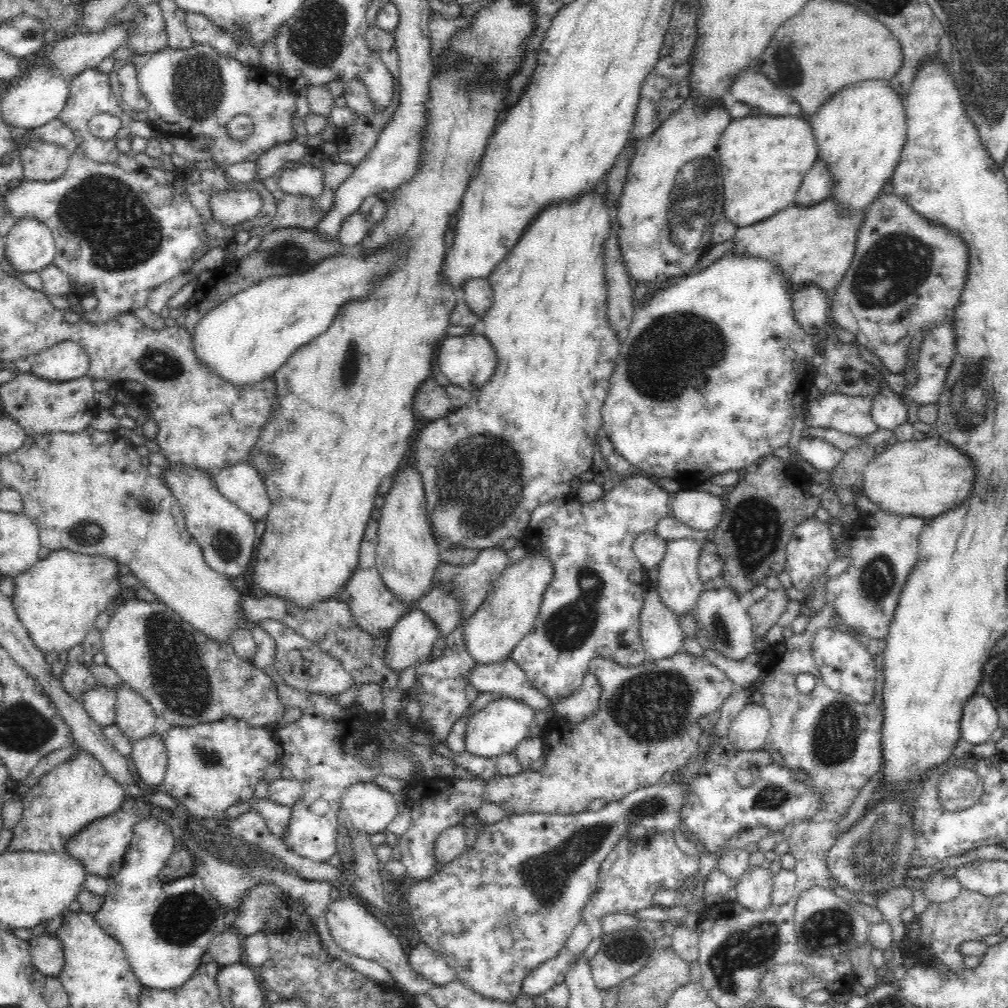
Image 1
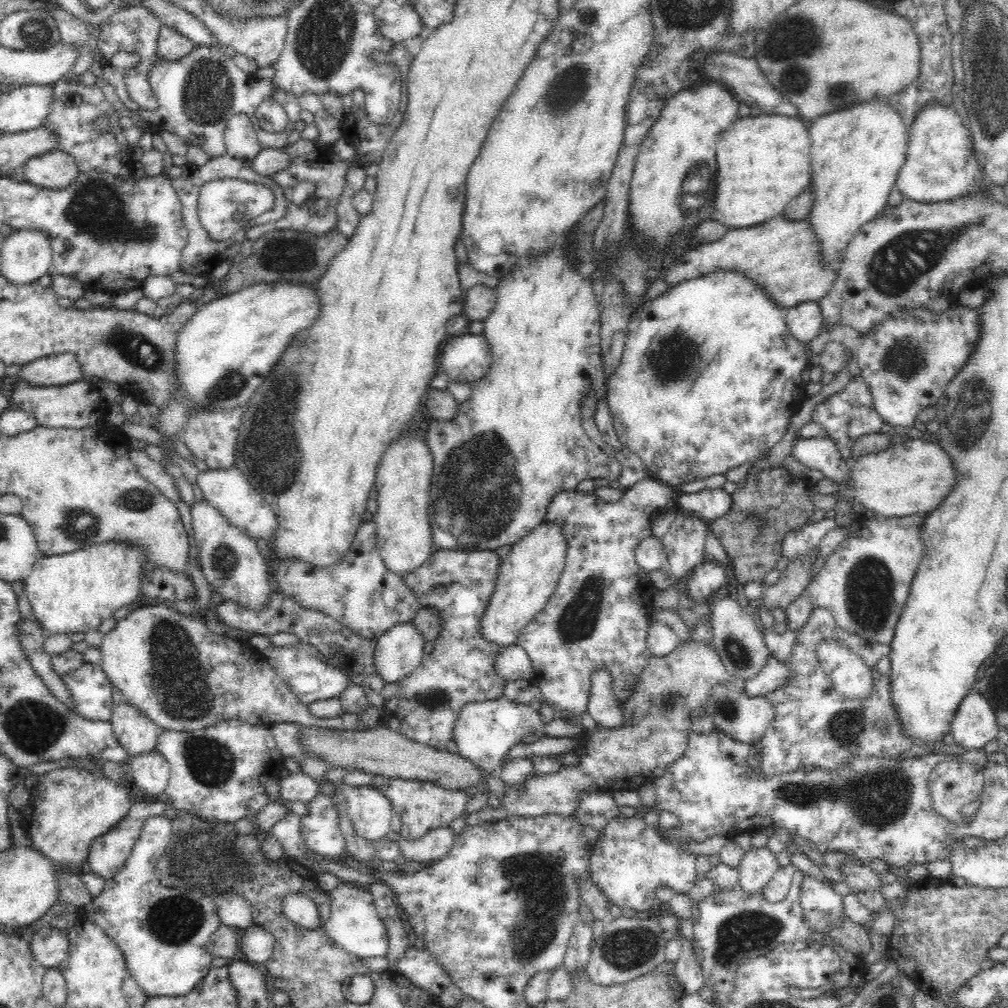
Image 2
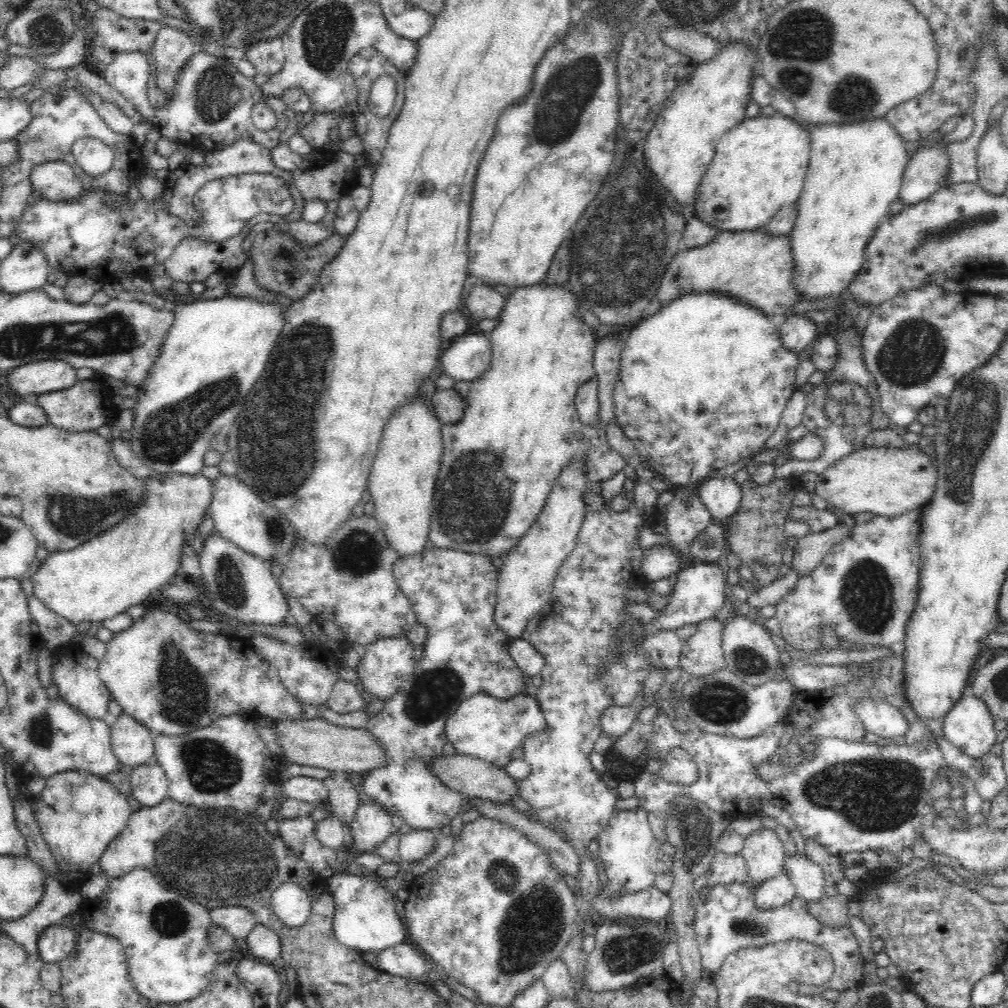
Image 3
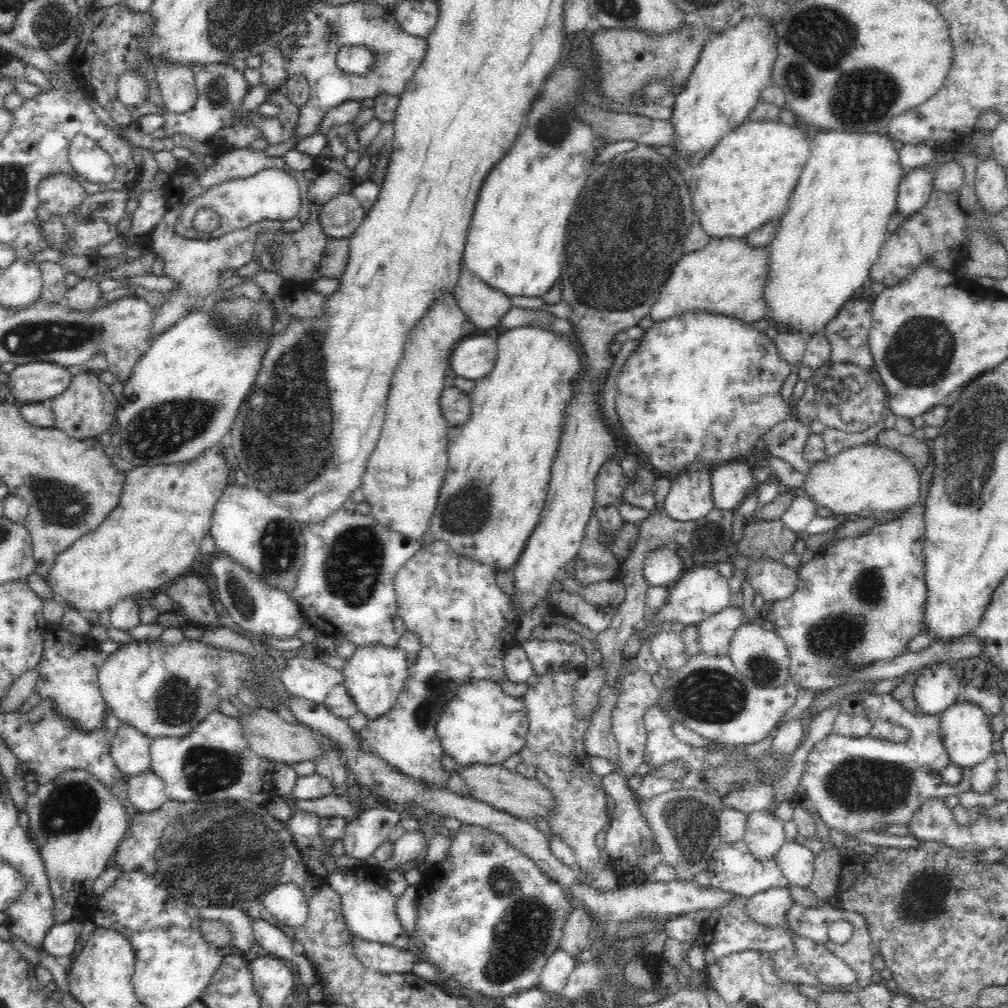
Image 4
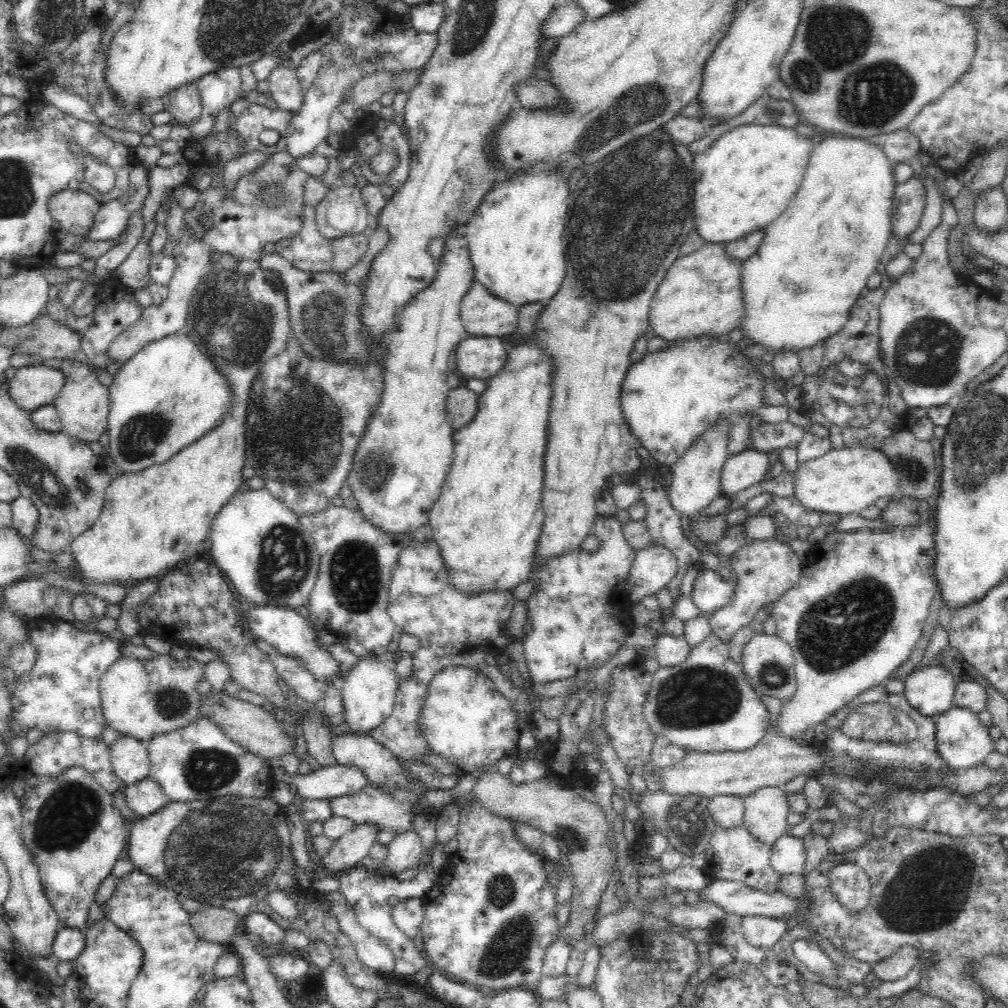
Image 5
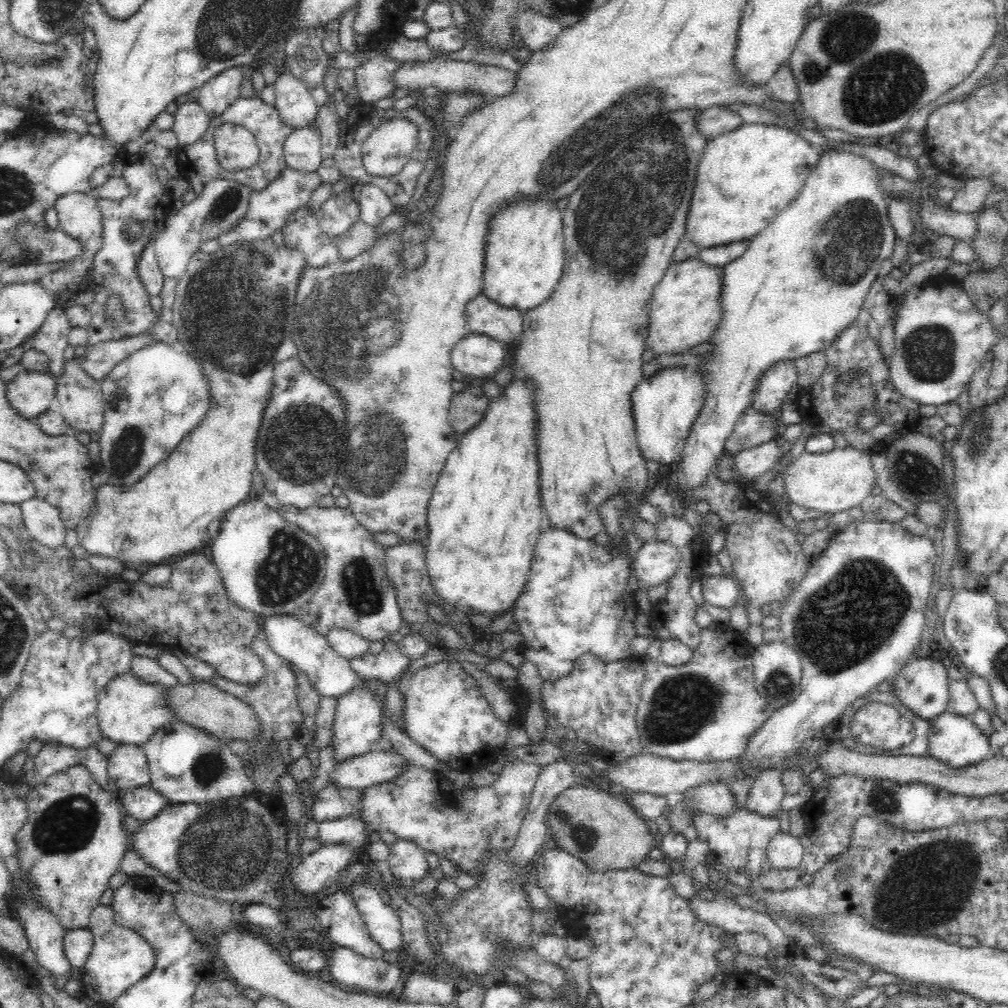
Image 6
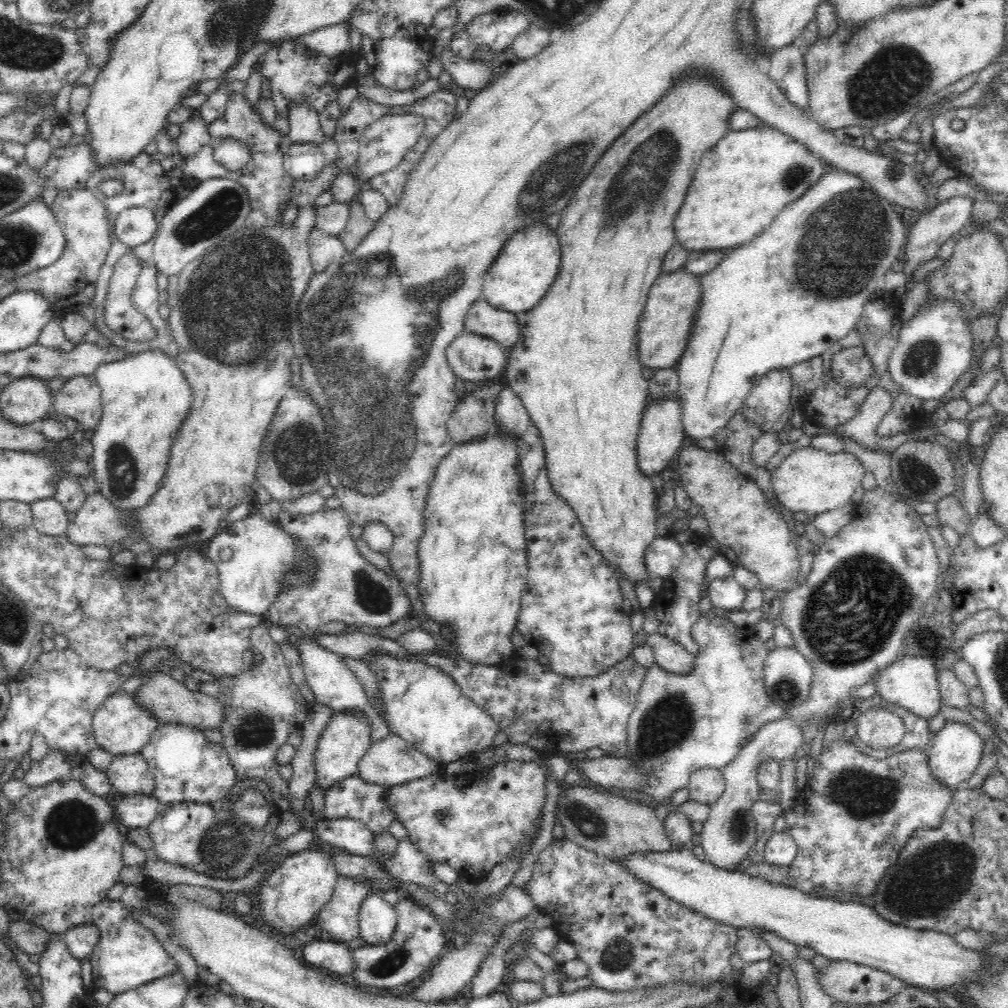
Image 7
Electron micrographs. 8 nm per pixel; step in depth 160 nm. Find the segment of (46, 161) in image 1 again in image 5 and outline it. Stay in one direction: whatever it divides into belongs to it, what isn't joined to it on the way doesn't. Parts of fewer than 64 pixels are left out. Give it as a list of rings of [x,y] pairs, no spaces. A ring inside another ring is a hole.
[[[64,189],[54,192],[50,198],[48,198],[48,212],[51,214],[51,218],[54,221],[58,221],[60,224],[59,229],[67,231],[73,235],[84,236],[86,232],[93,226],[96,212],[100,206],[100,202],[97,201],[91,194],[77,189]]]

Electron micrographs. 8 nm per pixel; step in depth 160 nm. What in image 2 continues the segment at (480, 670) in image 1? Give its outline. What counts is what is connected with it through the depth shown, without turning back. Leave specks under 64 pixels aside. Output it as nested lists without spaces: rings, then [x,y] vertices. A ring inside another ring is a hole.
[[[516,643],[500,649],[500,654],[496,656],[496,662],[492,667],[494,667],[494,673],[506,679],[506,682],[530,680],[532,677],[532,661],[528,658],[528,653]]]

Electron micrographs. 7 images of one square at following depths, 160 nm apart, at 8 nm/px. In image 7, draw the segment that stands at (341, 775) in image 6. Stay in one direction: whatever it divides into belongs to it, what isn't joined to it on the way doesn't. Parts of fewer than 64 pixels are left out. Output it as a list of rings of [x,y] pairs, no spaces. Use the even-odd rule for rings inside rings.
[[[392,732],[382,740],[373,741],[367,748],[367,751],[357,763],[356,776],[368,784],[380,784],[385,787],[392,787],[438,773],[441,767],[442,764],[437,760],[432,760],[429,756],[418,751],[407,740],[400,738],[400,736]]]

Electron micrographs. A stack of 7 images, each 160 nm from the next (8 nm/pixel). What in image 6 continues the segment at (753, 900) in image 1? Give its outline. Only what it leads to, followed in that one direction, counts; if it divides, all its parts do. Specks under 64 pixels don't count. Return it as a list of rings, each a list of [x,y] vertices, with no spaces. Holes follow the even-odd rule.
[[[778,769],[762,771],[748,788],[748,796],[744,806],[748,813],[756,813],[762,817],[780,817],[784,807],[785,786]]]

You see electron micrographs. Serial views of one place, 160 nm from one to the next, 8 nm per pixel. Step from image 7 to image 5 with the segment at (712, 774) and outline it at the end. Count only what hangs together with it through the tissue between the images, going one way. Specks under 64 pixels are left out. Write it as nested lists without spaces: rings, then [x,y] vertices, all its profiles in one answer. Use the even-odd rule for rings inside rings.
[[[718,795],[709,798],[708,810],[718,827],[731,829],[743,824],[744,797]]]

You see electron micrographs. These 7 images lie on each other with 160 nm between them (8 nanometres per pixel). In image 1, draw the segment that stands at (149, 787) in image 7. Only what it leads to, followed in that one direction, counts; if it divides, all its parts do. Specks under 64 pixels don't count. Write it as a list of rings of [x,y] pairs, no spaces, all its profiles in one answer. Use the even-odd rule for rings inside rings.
[[[123,681],[115,692],[116,726],[132,741],[154,734],[157,716],[148,701]]]

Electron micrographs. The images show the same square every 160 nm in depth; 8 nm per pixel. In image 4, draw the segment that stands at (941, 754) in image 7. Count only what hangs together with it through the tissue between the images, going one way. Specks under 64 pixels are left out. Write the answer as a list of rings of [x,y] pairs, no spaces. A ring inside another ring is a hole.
[[[958,700],[958,702],[952,704],[952,706],[944,711],[939,725],[950,763],[963,767],[971,767],[983,762],[986,757],[993,753],[993,729],[991,728],[990,721],[991,719],[978,704],[973,704],[966,700]]]

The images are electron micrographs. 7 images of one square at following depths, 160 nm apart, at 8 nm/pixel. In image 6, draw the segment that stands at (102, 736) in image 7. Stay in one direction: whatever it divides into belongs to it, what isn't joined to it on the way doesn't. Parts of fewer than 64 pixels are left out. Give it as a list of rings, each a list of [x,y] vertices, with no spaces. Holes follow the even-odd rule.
[[[132,671],[120,672],[108,681],[99,695],[97,710],[103,736],[117,745],[143,745],[161,726],[176,720],[176,713],[168,705],[167,688],[159,682],[144,681]]]

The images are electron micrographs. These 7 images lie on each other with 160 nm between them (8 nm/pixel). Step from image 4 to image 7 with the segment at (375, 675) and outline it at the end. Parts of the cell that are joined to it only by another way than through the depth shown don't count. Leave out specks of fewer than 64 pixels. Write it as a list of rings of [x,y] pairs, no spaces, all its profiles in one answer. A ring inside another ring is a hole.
[[[334,711],[326,725],[314,755],[315,760],[315,780],[320,784],[320,788],[326,790],[332,784],[356,775],[357,763],[361,756],[372,744],[371,726],[367,716],[356,711]]]

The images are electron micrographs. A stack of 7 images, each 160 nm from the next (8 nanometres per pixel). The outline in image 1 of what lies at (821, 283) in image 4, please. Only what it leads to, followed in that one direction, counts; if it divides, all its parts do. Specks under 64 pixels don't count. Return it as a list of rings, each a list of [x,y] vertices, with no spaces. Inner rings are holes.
[[[864,80],[860,84],[856,82],[842,88],[830,100],[826,100],[814,115],[807,118],[810,118],[807,122],[813,129],[813,135],[818,144],[818,156],[828,162],[828,168],[835,178],[835,187],[830,197],[839,202],[839,208],[844,210],[844,213],[864,210],[882,192],[882,186],[892,176],[894,168],[900,161],[907,136],[902,95],[896,93],[886,80]]]

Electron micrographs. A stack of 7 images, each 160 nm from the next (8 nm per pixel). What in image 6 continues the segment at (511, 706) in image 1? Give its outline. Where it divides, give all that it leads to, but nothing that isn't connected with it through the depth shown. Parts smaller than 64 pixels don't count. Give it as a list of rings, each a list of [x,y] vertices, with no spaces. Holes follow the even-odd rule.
[[[459,660],[434,663],[404,677],[400,692],[406,701],[406,733],[436,758],[445,760],[450,769],[472,773],[502,755],[513,723],[496,715],[474,676],[464,671]]]

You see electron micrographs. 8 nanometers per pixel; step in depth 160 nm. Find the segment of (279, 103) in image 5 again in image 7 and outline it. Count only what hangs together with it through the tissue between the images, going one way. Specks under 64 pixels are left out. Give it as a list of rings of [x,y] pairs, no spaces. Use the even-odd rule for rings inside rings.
[[[302,99],[287,106],[288,123],[290,131],[287,134],[292,143],[310,142],[320,146],[324,140],[320,125],[320,114],[312,109],[312,104],[304,103]]]

